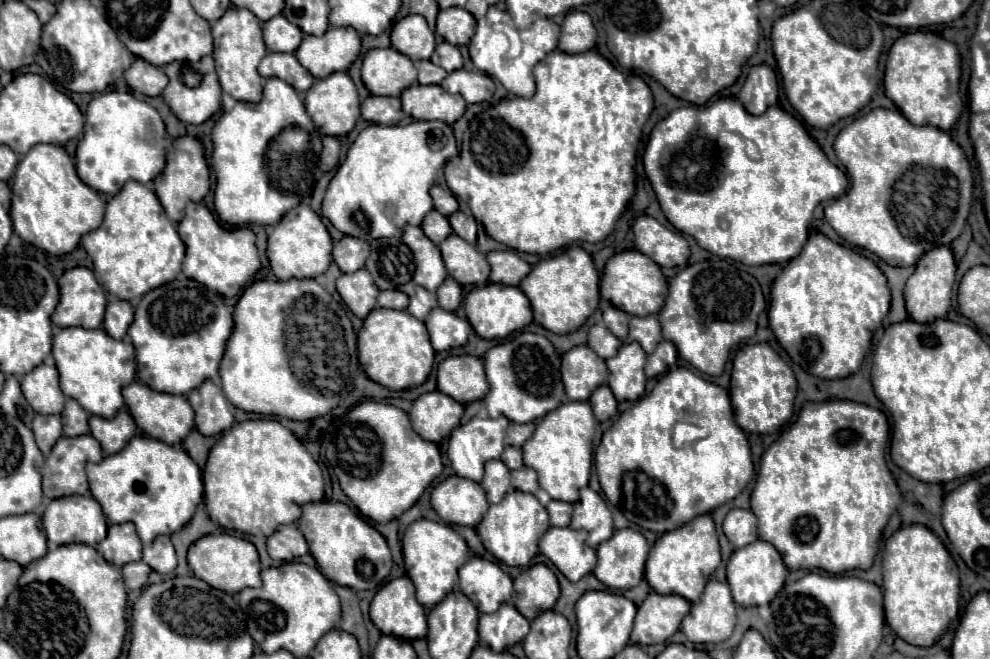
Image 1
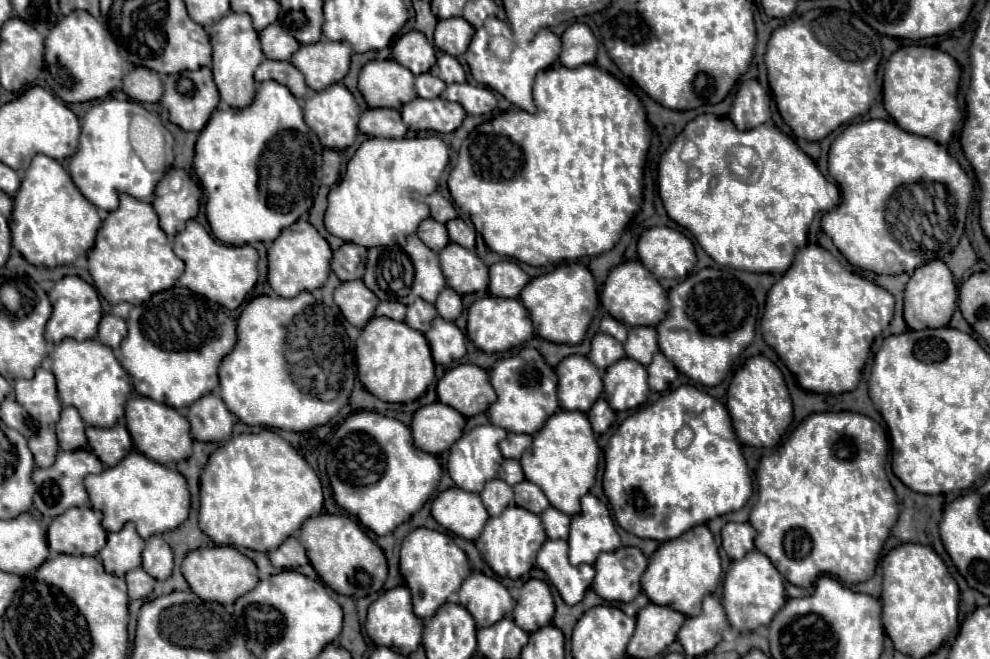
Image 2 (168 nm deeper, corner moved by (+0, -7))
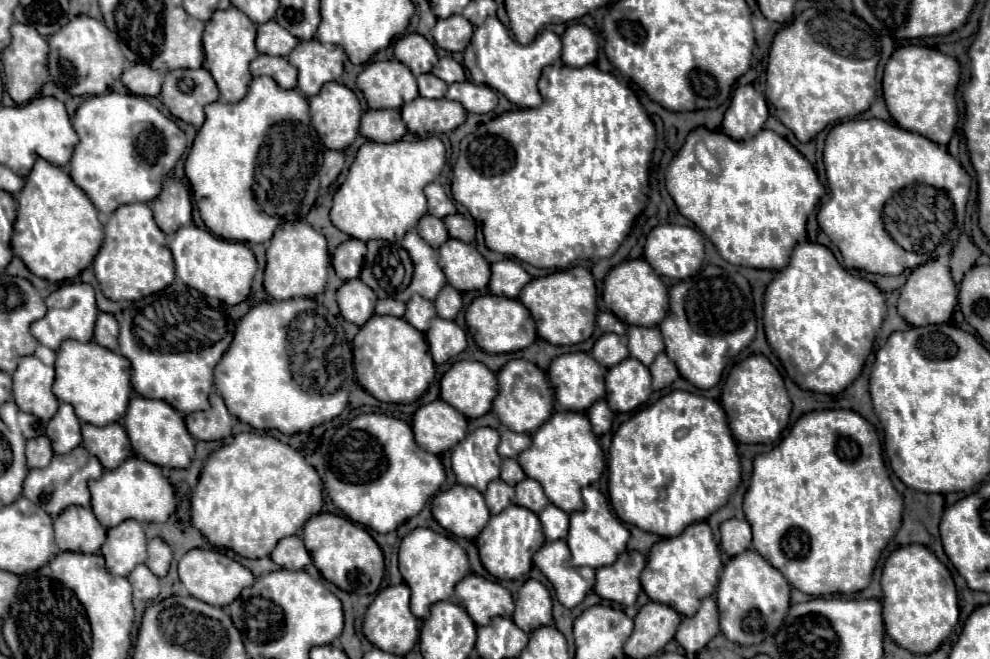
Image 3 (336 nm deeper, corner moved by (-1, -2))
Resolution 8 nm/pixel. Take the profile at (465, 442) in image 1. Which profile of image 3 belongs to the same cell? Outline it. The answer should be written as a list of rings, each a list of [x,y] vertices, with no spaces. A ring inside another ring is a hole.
[[[477,428],[475,432],[471,432],[465,440],[461,440],[455,448],[453,448],[453,472],[457,476],[459,484],[465,486],[473,486],[481,492],[487,490],[487,484],[499,478],[499,470],[501,470],[501,458],[497,454],[497,442],[499,442],[499,432],[493,428]]]

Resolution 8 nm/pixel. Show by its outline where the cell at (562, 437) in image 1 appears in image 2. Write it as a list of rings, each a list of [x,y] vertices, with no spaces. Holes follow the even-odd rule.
[[[556,411],[548,417],[548,423],[534,435],[532,447],[520,457],[522,471],[528,481],[536,483],[550,505],[566,515],[580,511],[580,497],[590,491],[596,481],[598,469],[598,443],[588,417],[582,411]]]

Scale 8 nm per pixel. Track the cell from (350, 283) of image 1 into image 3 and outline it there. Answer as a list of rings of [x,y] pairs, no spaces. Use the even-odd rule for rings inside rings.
[[[359,278],[343,282],[343,286],[337,290],[337,296],[339,296],[339,310],[345,320],[363,326],[373,316],[377,296]]]

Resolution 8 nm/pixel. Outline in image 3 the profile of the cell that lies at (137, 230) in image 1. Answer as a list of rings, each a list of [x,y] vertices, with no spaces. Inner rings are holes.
[[[147,204],[119,206],[105,224],[105,244],[93,262],[93,272],[109,300],[139,300],[169,286],[175,278],[175,264],[171,250],[165,248],[165,234],[153,220]]]

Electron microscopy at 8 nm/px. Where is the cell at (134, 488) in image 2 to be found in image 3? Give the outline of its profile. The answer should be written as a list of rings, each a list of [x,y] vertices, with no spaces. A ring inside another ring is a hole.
[[[129,458],[117,470],[103,472],[99,480],[89,482],[89,490],[93,514],[105,528],[113,528],[127,518],[137,522],[165,522],[175,510],[175,494],[169,480],[161,474],[159,466],[141,458]]]

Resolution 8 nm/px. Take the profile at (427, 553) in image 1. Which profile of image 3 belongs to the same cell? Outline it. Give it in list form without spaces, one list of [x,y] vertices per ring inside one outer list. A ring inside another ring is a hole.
[[[415,528],[401,540],[399,570],[411,590],[411,610],[417,618],[423,620],[429,616],[429,608],[433,606],[433,602],[449,600],[453,596],[455,584],[471,572],[467,552],[451,538],[441,536],[429,528]]]

